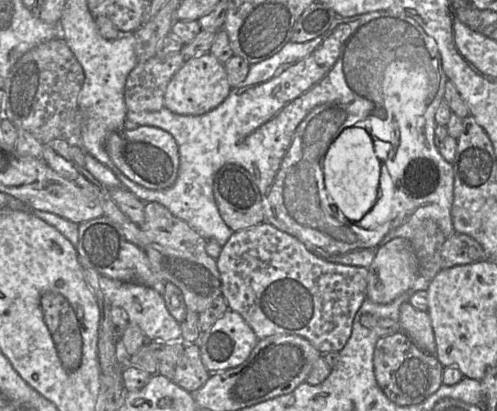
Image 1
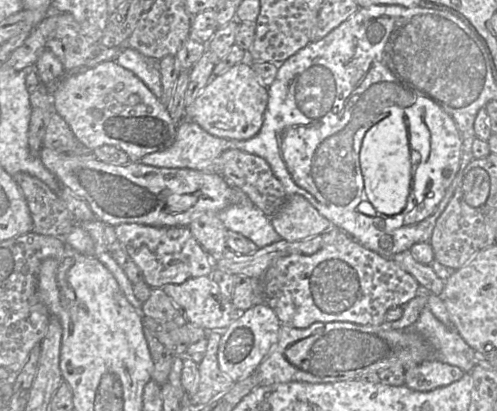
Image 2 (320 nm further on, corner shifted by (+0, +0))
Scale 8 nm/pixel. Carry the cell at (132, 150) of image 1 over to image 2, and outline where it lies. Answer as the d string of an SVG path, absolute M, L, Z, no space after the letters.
M115 61L101 62L75 75L67 74L55 85L53 95L52 109L66 121L78 141L88 149L112 145L124 151L130 161L139 162L148 154L170 148L175 141L177 124L164 104L134 73Z

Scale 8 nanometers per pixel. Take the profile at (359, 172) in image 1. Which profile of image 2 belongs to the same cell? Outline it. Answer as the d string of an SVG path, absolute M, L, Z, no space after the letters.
M393 108L385 118L373 125L363 138L359 151L359 163L364 181L364 193L366 200L381 215L393 216L401 213L410 195L412 176L409 137L407 116L401 108Z

